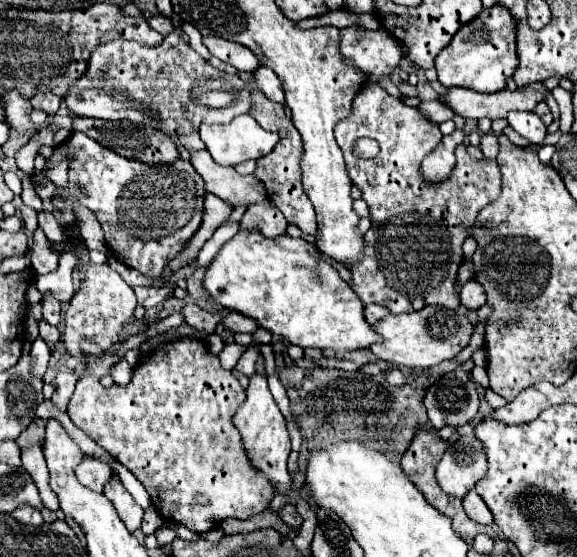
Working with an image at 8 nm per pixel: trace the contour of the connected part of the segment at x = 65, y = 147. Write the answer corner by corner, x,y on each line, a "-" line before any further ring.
82,132
70,134
60,148
58,160
64,160
68,152
76,156
68,170
68,188
46,190
46,176
42,172
38,184
40,198
48,200
58,194
70,204
76,200
92,210
102,224
110,252
116,260
146,276
158,278
164,266
184,250
186,242
200,228
206,194
200,174
186,160
178,160
168,166
148,166
122,158

